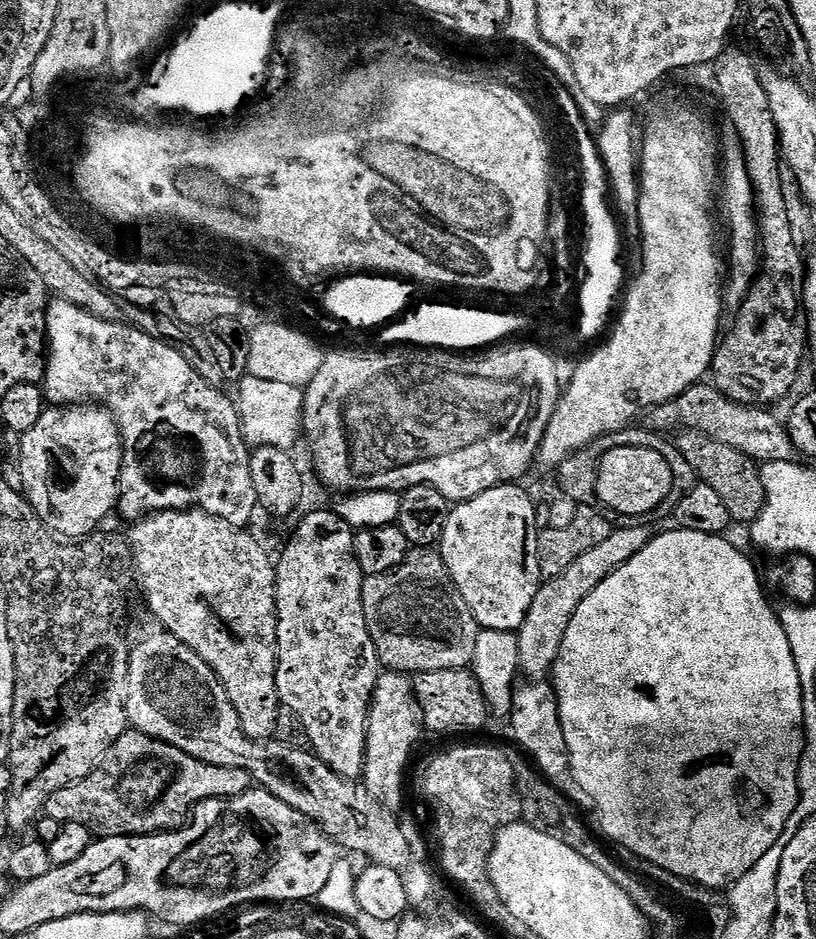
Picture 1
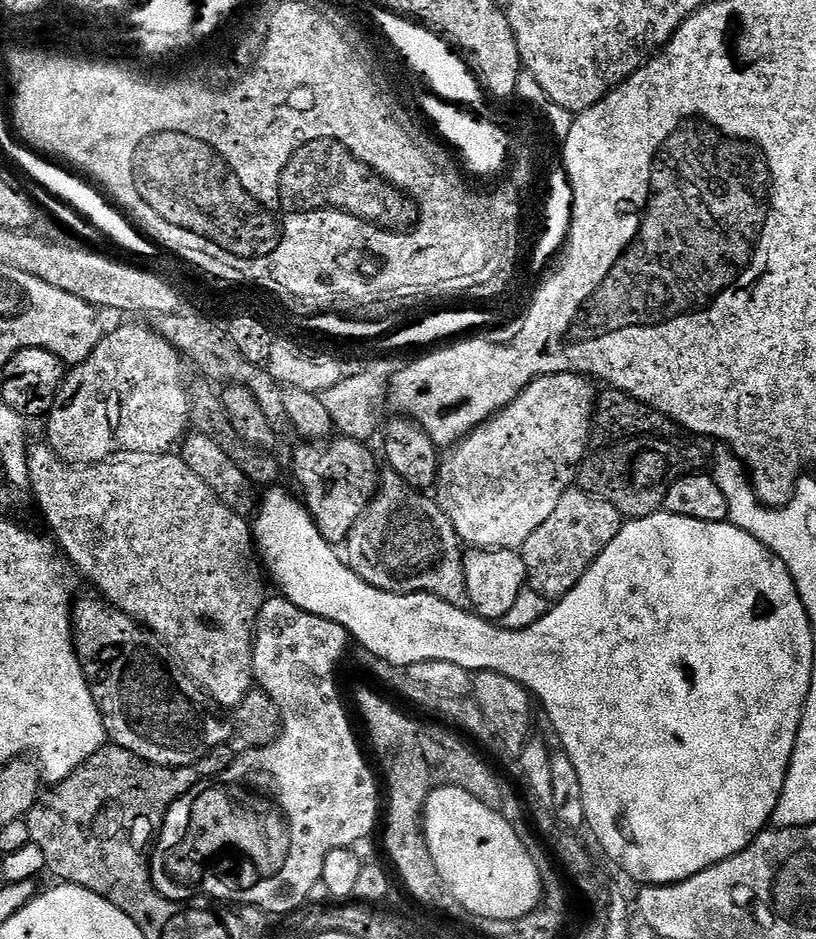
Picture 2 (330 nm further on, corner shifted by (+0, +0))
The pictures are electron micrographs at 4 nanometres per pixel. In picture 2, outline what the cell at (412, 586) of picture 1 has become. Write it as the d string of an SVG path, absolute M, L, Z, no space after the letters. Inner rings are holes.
M385 471L371 508L348 535L346 563L358 578L378 590L429 592L440 600L460 604L465 595L466 552L450 518L428 496L427 491L415 488L397 472Z

